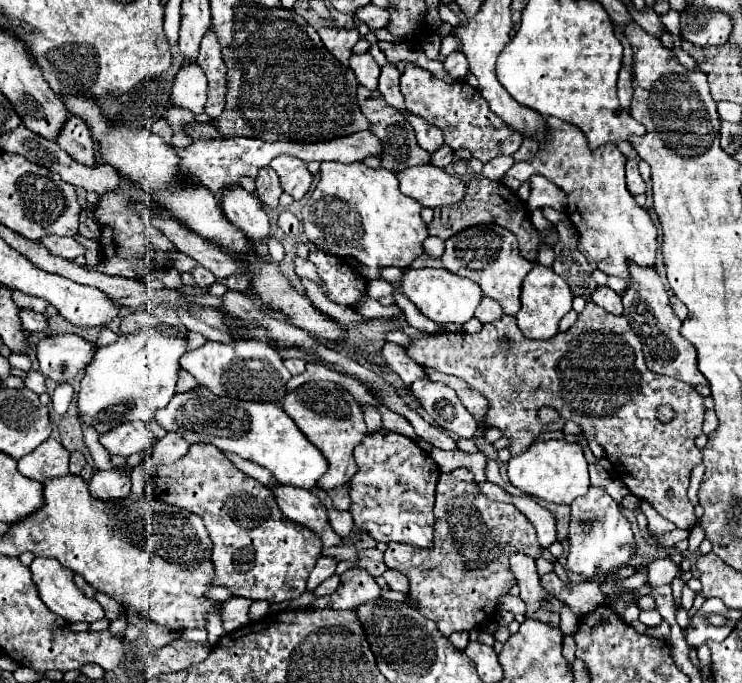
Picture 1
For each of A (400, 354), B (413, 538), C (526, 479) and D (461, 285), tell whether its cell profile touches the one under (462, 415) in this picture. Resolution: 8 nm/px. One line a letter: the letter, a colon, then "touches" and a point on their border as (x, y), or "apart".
A: touches (417, 380)
B: apart
C: apart
D: apart

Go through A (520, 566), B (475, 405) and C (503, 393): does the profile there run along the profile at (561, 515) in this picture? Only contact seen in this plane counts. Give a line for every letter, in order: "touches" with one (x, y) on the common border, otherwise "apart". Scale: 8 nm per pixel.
A: apart
B: apart
C: apart

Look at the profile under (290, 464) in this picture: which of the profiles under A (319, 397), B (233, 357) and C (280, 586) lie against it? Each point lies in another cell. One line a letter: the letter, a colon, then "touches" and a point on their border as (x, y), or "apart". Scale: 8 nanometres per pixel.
A: touches (308, 440)
B: touches (238, 399)
C: touches (207, 443)

